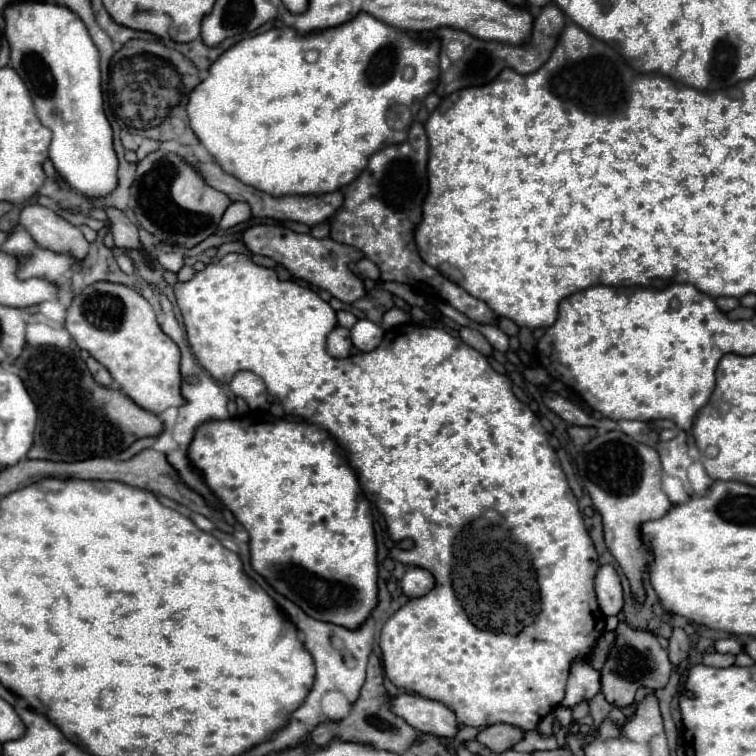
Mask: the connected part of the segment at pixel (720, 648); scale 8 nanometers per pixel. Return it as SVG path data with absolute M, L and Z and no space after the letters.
M732 638L716 640L716 642L714 642L714 648L716 648L716 652L720 652L720 654L738 654L738 652L742 652L742 646L740 646L736 640L732 640Z

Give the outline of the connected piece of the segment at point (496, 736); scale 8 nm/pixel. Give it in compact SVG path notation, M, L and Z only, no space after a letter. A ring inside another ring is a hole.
M494 724L494 726L488 726L484 728L476 740L480 744L484 744L486 748L490 748L494 754L500 754L500 752L506 752L510 750L518 740L522 740L524 732L514 728L514 726L508 726L508 724Z

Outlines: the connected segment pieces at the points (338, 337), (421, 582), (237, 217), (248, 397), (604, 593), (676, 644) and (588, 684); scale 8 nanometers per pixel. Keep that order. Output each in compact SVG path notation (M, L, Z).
M336 326L330 334L328 334L328 342L326 342L326 350L330 356L334 358L346 358L352 352L352 342L350 342L350 330Z
M410 568L402 582L402 592L404 596L408 598L420 598L420 596L426 596L432 588L434 588L434 578L428 570L422 570L422 568Z
M232 202L228 208L226 208L226 214L222 216L222 222L220 222L220 228L232 228L236 226L238 222L244 222L250 218L250 206L246 202Z
M238 372L234 380L230 382L230 390L244 398L252 410L256 408L268 408L268 398L266 398L266 386L262 378L258 378L254 372Z
M612 564L600 566L600 570L596 572L594 584L596 584L600 610L606 616L618 616L618 612L624 608L624 592L622 592L620 576L616 574L614 566Z
M674 628L674 634L672 634L670 646L668 646L668 654L670 654L672 664L680 664L688 656L688 646L690 646L688 634L682 628Z
M578 660L572 664L562 706L572 710L580 702L590 702L600 692L600 688L602 688L600 672L594 670L588 662Z

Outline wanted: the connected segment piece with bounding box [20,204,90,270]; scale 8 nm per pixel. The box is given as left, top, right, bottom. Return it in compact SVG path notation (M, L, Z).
M28 204L20 212L20 224L32 234L38 246L72 254L78 260L72 270L80 268L80 260L88 254L90 244L84 240L82 232L60 214L40 204Z

